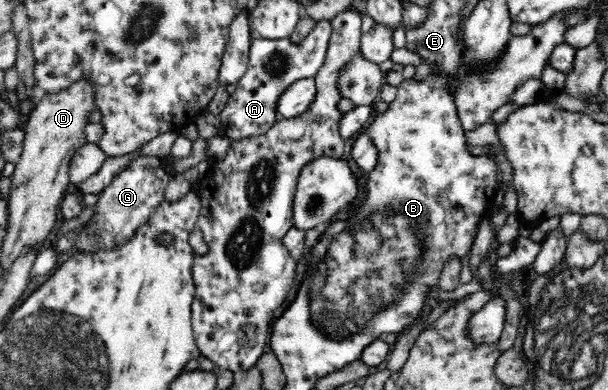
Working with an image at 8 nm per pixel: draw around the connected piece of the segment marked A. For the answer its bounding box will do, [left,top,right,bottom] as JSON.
[219,20,332,140]

